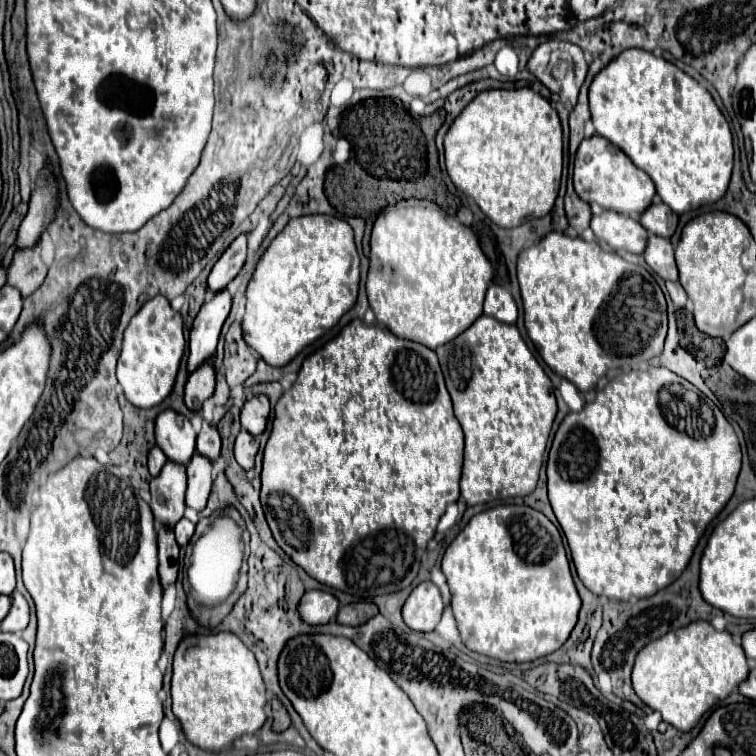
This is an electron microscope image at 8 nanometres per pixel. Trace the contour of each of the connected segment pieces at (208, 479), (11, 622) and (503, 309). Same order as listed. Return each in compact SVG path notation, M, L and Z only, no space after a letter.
M194 454L194 458L186 466L186 476L186 506L196 512L202 512L206 508L206 500L212 488L212 462L200 454Z
M14 590L12 592L12 608L8 612L8 616L2 620L2 632L14 632L20 634L30 622L30 606L26 602L26 598Z
M492 284L486 290L484 314L492 316L492 318L496 318L504 324L514 324L516 318L518 318L518 308L516 308L516 302L514 302L512 294L506 288L502 288L498 284Z

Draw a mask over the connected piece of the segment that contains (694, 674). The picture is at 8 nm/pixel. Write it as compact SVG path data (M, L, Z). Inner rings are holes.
M696 620L676 632L666 632L638 652L632 668L632 688L648 708L662 714L664 722L686 732L746 676L748 664L742 646L734 644L728 632L718 632L710 622Z

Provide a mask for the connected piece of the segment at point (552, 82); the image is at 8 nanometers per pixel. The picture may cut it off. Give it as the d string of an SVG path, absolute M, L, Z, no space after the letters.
M548 40L540 44L528 60L528 70L552 92L570 98L576 104L578 90L586 78L588 64L576 44L564 40Z

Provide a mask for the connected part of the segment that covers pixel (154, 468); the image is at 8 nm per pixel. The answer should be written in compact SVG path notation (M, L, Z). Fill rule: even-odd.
M154 446L154 448L150 450L150 454L148 454L148 468L150 468L150 474L156 478L156 476L160 474L160 468L162 468L166 462L168 462L166 454L164 454L158 446Z

